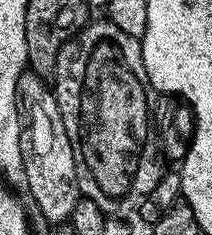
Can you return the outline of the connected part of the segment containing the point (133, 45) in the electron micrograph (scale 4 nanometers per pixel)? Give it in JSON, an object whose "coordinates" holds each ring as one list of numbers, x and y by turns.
{"coordinates":[[109,19,101,20,91,20,77,30,64,43,64,47,60,47,52,74,52,88,64,131,68,131,68,139,72,143,79,194,92,199,92,203,96,203,96,207,100,207,107,217,122,217,133,214,151,196,150,192,157,187,158,180,163,180,164,175,154,165,153,136,149,127,152,90,146,82,141,40,124,35,124,31,120,31,120,27,116,27,116,23]]}

